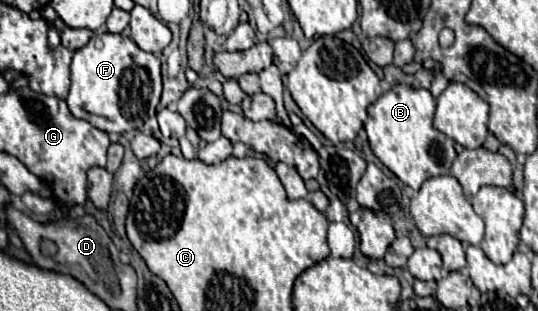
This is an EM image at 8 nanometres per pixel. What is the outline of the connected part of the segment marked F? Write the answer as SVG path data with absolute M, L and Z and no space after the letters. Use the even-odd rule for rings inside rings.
M94 33L92 39L72 57L72 85L66 97L68 109L74 117L86 119L92 125L110 133L130 133L142 129L148 119L148 101L154 91L150 69L158 69L160 61L142 51L130 37L114 33ZM100 117L108 119L102 121Z

